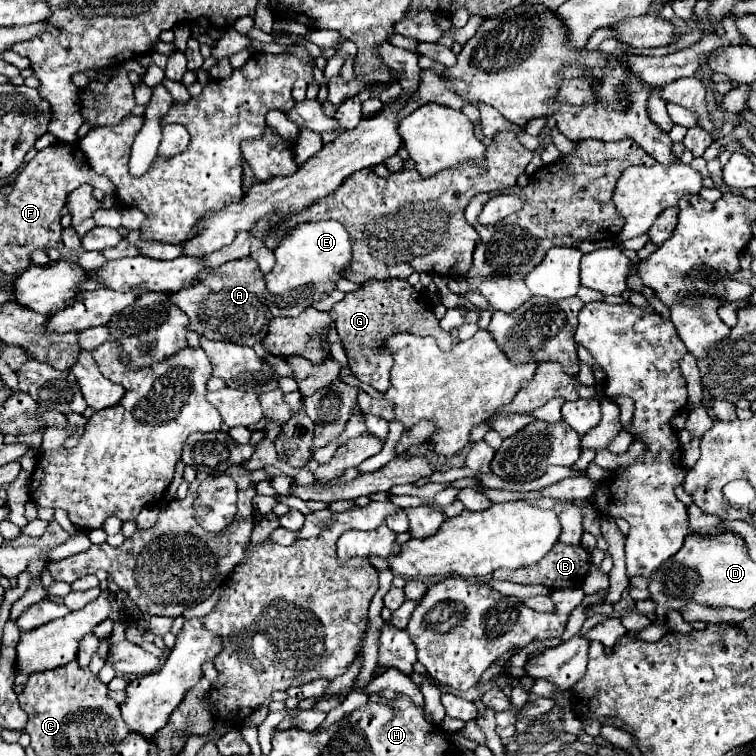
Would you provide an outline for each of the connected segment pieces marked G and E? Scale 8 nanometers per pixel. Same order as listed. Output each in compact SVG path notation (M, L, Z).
M372 278L370 282L360 284L356 292L346 294L336 306L336 332L340 336L340 342L346 350L348 356L348 366L356 374L356 378L366 380L368 386L376 388L378 392L384 392L390 386L390 368L392 368L392 354L386 352L384 340L396 332L410 332L410 334L420 334L420 336L434 336L438 346L442 350L452 348L452 336L440 328L438 318L434 316L434 308L428 302L428 310L416 312L414 308L408 308L408 300L416 296L422 298L422 294L414 292L412 284L408 280L400 278L388 278L388 280L378 280Z
M318 220L318 222L302 222L298 224L286 238L276 246L276 264L266 274L266 304L272 316L298 316L304 308L312 306L312 300L320 298L324 292L334 290L334 284L340 280L340 272L352 260L352 244L344 224L336 220Z

